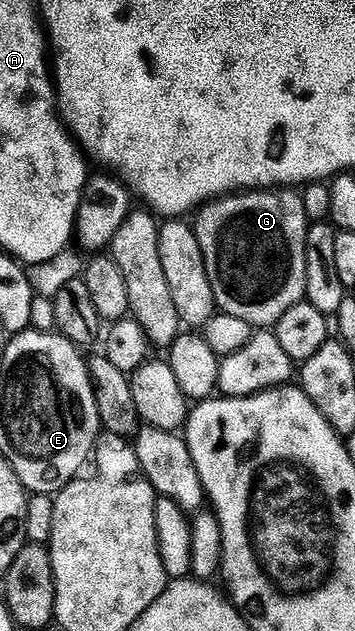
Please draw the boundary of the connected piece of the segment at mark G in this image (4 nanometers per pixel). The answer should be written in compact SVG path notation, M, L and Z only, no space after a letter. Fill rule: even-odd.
M291 187L244 191L216 201L208 201L193 217L197 243L201 243L201 255L205 255L205 271L209 271L209 283L213 287L215 304L222 312L237 315L253 327L274 327L289 311L306 298L305 243L309 218L307 205Z

